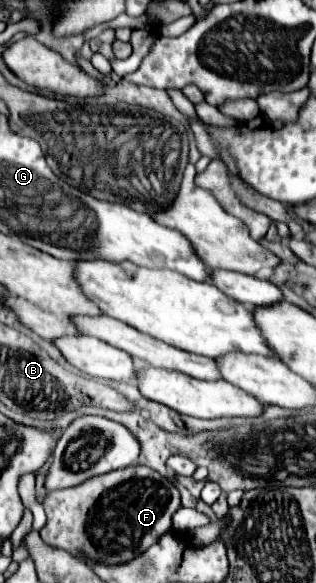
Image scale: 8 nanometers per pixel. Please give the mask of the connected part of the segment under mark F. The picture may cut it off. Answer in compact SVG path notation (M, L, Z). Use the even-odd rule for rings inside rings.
M135 464L89 478L75 488L47 494L43 500L47 524L39 534L45 544L67 550L79 560L117 566L131 562L155 544L163 532L171 530L171 516L179 506L179 490L173 482L147 466Z

